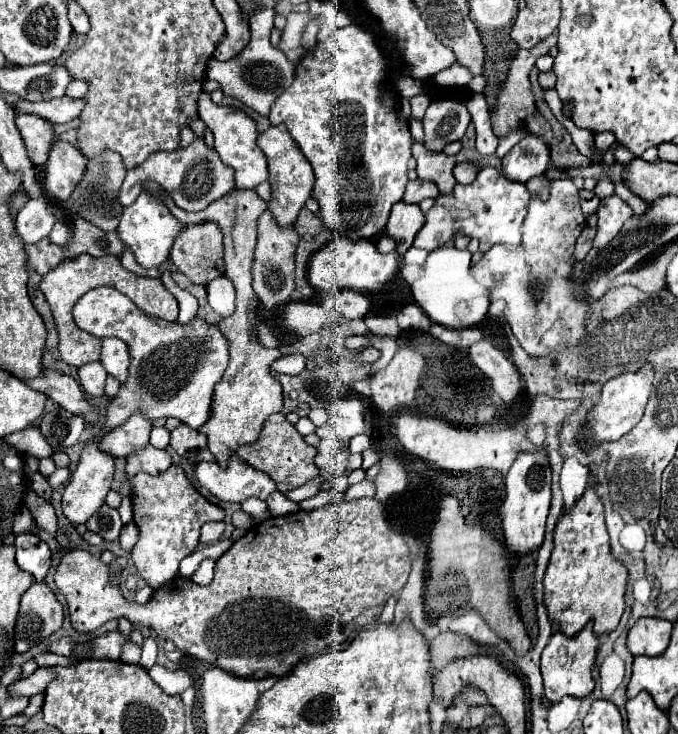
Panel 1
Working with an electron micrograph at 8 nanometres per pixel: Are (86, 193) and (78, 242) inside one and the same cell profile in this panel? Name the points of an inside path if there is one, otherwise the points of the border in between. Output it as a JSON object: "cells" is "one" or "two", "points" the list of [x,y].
{"cells":"two","points":[[71,217],[80,215],[83,219],[86,219],[91,223],[94,223],[97,227],[99,227],[100,230],[106,232],[116,232]]}

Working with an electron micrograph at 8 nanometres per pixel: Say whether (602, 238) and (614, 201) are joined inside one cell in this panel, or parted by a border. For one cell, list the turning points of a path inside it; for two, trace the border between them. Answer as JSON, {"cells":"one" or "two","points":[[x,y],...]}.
{"cells":"one","points":[[608,235]]}

